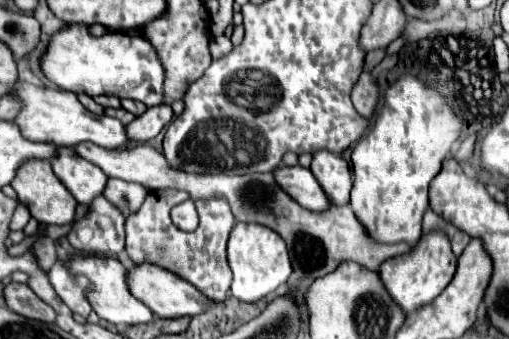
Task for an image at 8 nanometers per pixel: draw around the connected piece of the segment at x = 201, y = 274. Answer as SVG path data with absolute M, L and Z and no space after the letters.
M165 188L159 194L149 194L143 206L127 216L125 230L127 242L125 252L133 264L155 264L165 268L179 278L191 282L197 290L205 292L213 302L221 302L227 298L231 286L231 272L225 256L225 246L231 228L235 226L235 216L225 202L225 198L209 198L209 200L195 200L199 212L199 226L195 232L183 232L171 222L171 208L189 200L189 192L177 188Z

